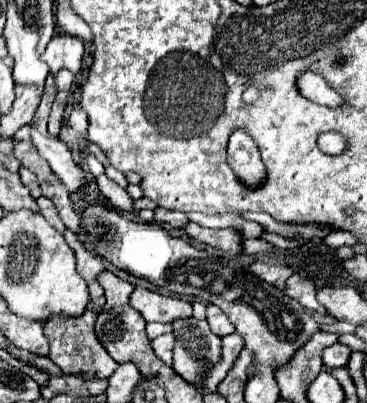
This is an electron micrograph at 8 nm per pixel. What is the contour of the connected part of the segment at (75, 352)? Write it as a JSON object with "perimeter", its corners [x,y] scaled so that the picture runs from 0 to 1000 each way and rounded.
{"perimeter":[[[286,737],[243,747],[232,777],[221,787],[150,787],[123,806],[123,831],[134,841],[134,891],[166,911],[172,926],[259,926],[264,935],[292,940],[319,906],[319,896],[302,891],[302,881],[286,871],[286,861],[270,851],[259,831],[259,792],[270,772],[286,757]]]}

